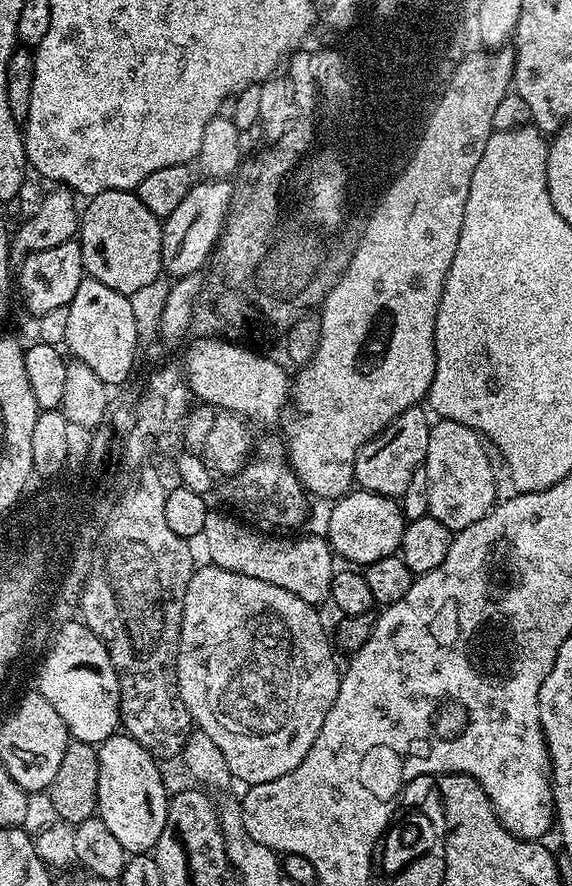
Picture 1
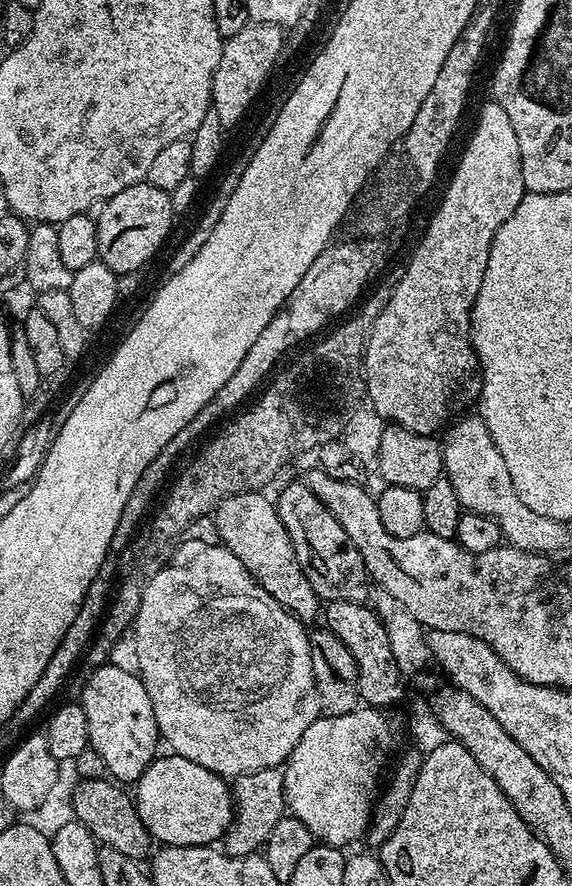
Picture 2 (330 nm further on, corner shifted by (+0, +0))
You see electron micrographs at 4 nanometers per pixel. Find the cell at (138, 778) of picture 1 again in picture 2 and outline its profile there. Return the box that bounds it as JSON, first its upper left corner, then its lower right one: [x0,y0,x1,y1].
[134,754,234,846]

